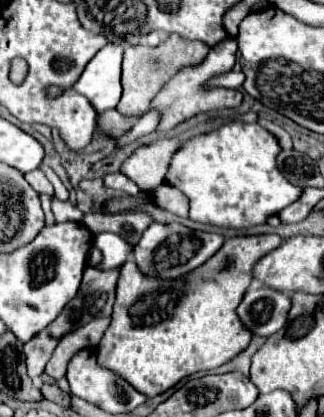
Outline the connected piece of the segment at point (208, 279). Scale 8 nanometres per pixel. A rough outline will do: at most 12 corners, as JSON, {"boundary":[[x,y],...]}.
{"boundary":[[278,234],[176,280],[126,260],[98,362],[148,398],[246,350]]}

